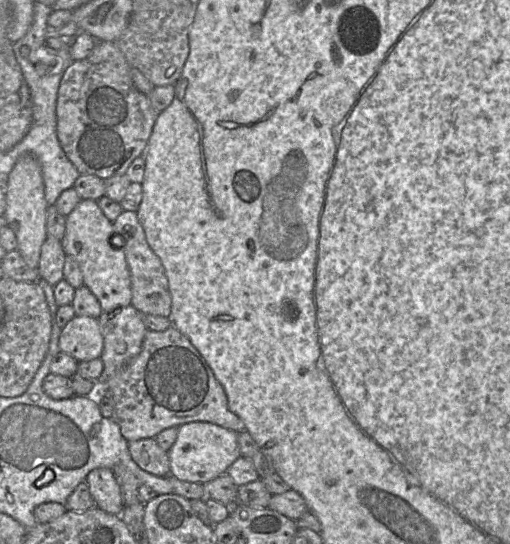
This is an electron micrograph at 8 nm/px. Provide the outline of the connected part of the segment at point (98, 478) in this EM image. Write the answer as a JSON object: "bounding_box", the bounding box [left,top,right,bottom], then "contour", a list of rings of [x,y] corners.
{"bounding_box":[86,468,124,516],"contour":[[[109,468],[93,469],[86,477],[90,494],[99,509],[121,516],[124,505],[120,487]]]}

